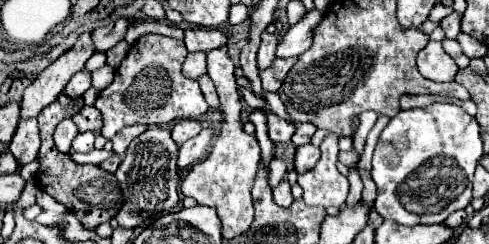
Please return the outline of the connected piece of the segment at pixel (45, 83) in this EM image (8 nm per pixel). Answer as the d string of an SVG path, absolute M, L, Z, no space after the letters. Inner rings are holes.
M88 31L82 33L78 37L78 41L74 43L74 47L68 49L66 53L62 53L52 65L48 65L34 79L34 83L24 91L24 99L20 103L22 119L36 117L40 113L40 109L44 109L48 103L56 101L60 91L66 87L66 81L70 81L70 77L76 71L84 69L86 61L92 57L94 51L96 51L96 47L92 43L92 33L88 33Z

